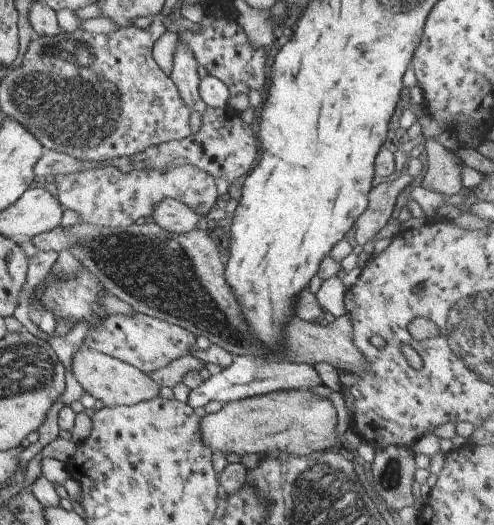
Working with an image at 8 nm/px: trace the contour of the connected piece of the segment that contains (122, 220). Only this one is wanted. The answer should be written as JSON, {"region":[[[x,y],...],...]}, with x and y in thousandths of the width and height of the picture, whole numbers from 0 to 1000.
{"region":[[[391,312],[330,320],[312,324],[273,324],[259,331],[243,328],[237,318],[213,314],[198,322],[180,324],[172,320],[158,330],[138,333],[119,333],[111,337],[107,349],[115,358],[115,385],[128,396],[148,400],[160,408],[164,417],[160,425],[184,425],[190,429],[209,429],[215,432],[255,432],[267,429],[277,415],[302,411],[312,398],[314,387],[326,379],[344,377],[368,385],[379,396],[391,400],[401,411],[415,411],[423,400],[437,389],[439,364],[431,352],[431,337],[411,328]]]}

